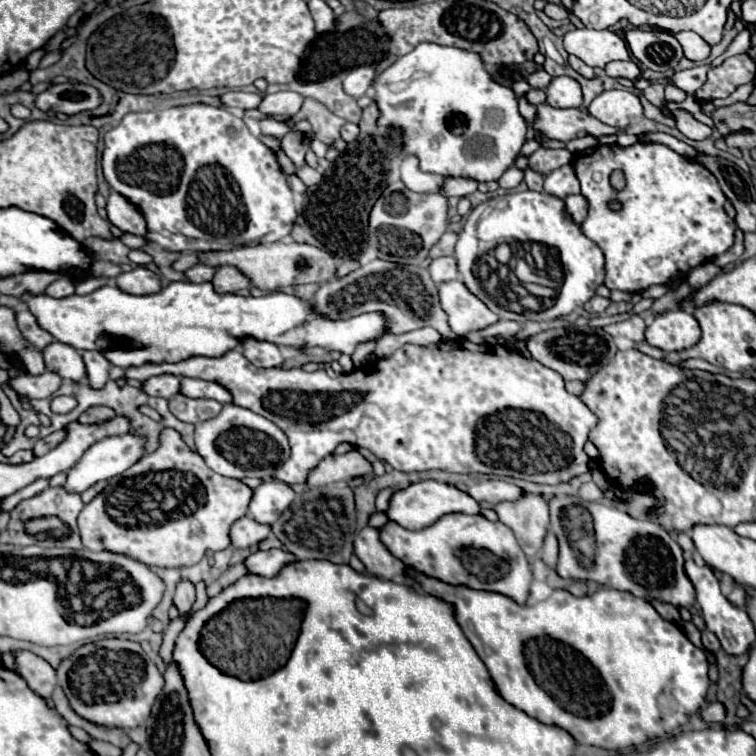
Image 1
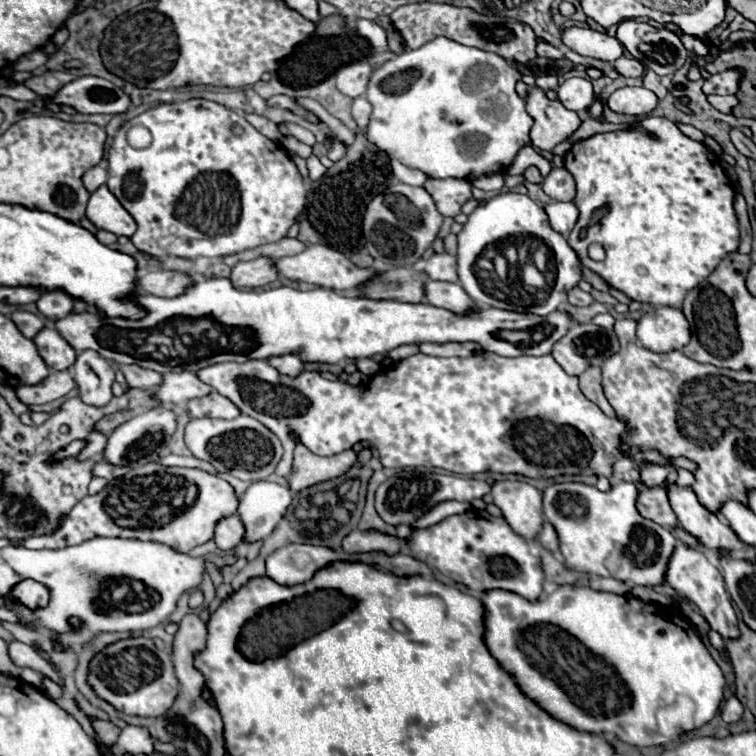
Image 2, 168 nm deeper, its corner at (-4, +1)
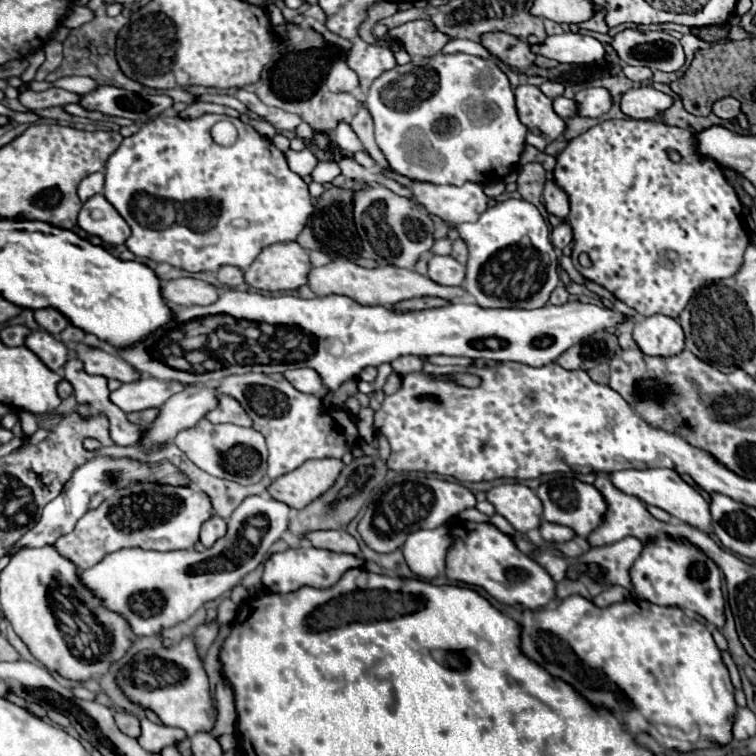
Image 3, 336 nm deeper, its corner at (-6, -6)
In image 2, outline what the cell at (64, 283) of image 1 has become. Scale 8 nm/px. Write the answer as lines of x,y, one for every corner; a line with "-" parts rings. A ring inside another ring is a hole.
45,290
37,300
37,308
49,320
59,320
73,310
73,296
63,290

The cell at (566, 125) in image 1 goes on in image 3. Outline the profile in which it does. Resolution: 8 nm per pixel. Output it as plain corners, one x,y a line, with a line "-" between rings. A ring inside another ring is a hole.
533,85
515,87
517,113
527,127
527,143
543,151
551,141
563,135
565,121
553,111
553,101

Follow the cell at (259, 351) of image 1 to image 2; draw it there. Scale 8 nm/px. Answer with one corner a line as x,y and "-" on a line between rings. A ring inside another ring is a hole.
271,356
267,360
273,368
277,368
285,376
297,376
303,370
303,362
297,356

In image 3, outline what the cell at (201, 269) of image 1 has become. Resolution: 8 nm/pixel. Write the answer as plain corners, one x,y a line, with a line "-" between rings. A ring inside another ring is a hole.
221,267
217,271
217,279
219,279
219,283
223,283
227,287
237,287
237,285
245,283
243,271
239,267

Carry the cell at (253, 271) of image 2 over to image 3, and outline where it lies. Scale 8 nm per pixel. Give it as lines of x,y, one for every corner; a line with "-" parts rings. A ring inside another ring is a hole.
299,243
265,247
245,271
245,281
261,291
289,291
307,285
309,253

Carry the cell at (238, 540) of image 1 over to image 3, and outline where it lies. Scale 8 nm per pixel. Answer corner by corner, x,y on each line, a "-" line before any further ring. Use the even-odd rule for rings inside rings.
211,517
203,523
201,527
201,533
199,533
199,541
205,545
205,547
211,547
219,537
223,537
227,531
227,525
221,517

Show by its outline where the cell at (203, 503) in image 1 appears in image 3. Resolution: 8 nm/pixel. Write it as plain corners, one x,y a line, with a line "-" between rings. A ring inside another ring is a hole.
135,483
127,489
115,491
97,509
89,509
75,525
75,529
57,539
57,551
73,561
79,569
93,567
113,551
123,547
139,547
145,551
177,551
193,549
199,541
203,521
213,515
209,497
193,487
171,487
157,483

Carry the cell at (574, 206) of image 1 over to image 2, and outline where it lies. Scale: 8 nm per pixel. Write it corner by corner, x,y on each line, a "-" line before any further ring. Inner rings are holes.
549,202
545,206
545,212
549,216
549,222
553,226
553,230
561,232
565,238
569,236
569,232
573,230
573,226
577,224
577,206
573,202

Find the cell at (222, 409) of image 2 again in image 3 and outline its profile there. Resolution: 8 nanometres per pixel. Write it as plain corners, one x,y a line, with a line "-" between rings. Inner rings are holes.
229,395
219,397
219,405
205,415
211,423
235,423
241,427
251,427
251,417
247,411
241,407
237,399
231,399

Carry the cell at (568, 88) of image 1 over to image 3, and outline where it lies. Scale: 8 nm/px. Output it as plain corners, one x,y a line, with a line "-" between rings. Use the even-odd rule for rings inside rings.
586,86
580,90
575,95
575,101
579,103
577,115
583,115
583,117
601,117
613,105
613,97
609,89
597,89
593,86

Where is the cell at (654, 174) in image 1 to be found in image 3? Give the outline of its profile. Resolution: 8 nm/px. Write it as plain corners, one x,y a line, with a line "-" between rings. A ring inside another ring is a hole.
603,121
569,141
555,159
557,165
553,169
553,181
567,193
571,207
567,221
575,235
571,257
577,271
611,291
641,317
661,313
677,319
695,289
707,281
731,277
743,265
749,233
741,201
723,177
719,165
703,161
697,155
689,129
667,127
659,121
-
671,151
677,151
681,161
671,161
-
581,253
589,255
591,267
579,265

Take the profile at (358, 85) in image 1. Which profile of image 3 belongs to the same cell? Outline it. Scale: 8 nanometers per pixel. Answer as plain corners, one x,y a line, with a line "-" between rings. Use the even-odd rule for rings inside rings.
335,61
331,65
331,71
327,73
325,85
329,91
341,93
341,91
353,91
359,87
359,79
357,75
347,67
345,61

